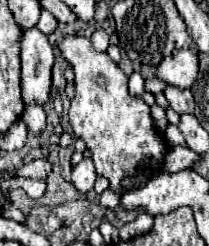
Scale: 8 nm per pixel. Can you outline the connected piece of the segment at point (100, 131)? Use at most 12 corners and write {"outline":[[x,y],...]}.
{"outline":[[90,39],[58,49],[76,73],[68,113],[96,173],[122,175],[166,143],[150,107]]}

